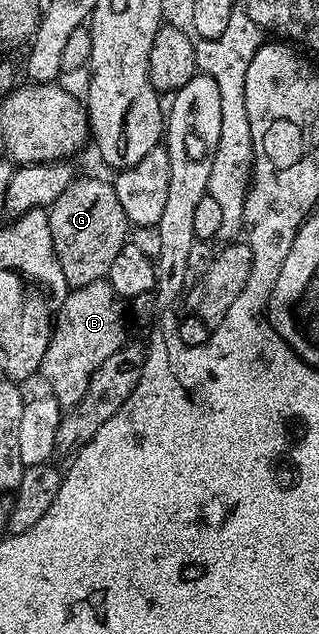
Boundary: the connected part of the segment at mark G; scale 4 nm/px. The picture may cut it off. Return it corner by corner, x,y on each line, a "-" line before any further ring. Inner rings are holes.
81,177
64,187
48,209
54,254
70,287
103,280
109,274
112,259
116,259
120,247
128,243
127,217
113,184
98,177

